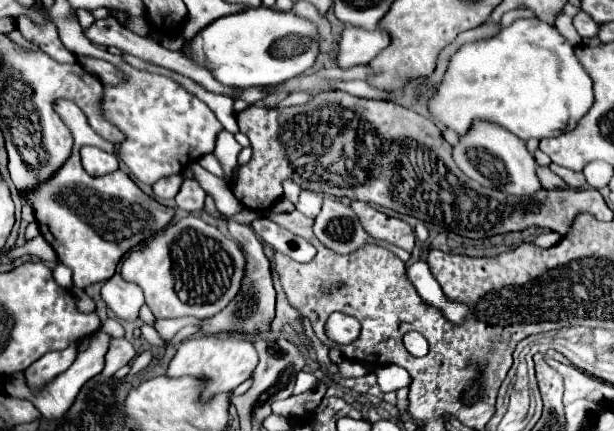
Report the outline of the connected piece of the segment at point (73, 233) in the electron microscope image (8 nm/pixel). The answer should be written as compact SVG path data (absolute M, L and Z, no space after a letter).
M57 100L55 112L59 112L59 118L73 134L73 152L63 168L47 184L29 192L23 202L33 206L39 230L57 252L59 262L73 270L73 286L87 288L89 284L107 282L131 248L167 228L175 216L175 208L167 208L147 196L127 174L89 176L81 166L79 150L88 142L96 142L104 143L104 149L113 153L115 145L91 130L85 114L71 100Z

